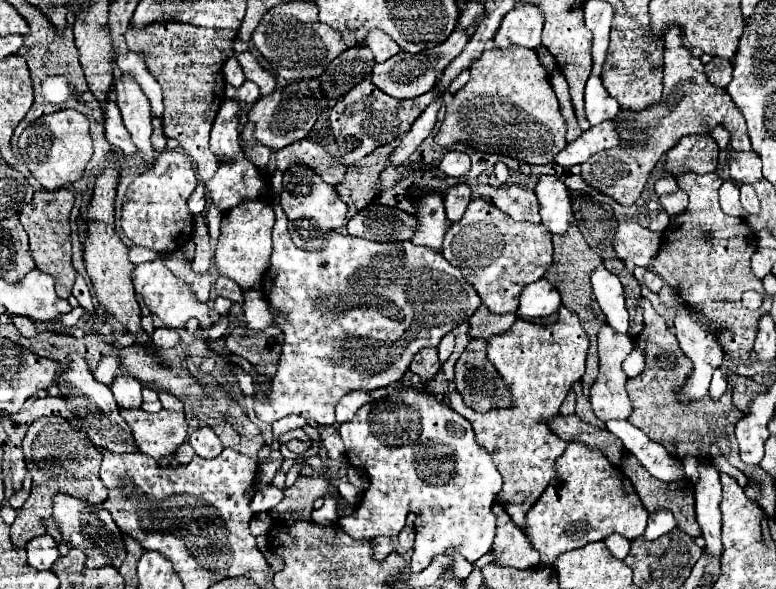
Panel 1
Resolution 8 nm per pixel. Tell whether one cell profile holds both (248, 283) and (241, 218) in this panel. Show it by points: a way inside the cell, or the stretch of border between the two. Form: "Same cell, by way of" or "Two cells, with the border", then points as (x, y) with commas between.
Same cell, by way of (248, 251)

